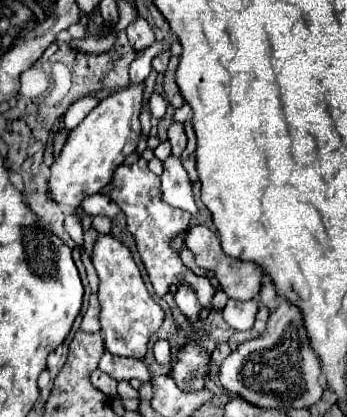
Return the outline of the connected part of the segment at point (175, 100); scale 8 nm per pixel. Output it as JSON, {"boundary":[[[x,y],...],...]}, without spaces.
{"boundary":[[[172,56],[170,62],[168,62],[168,68],[166,68],[166,74],[164,74],[164,94],[166,94],[166,100],[174,106],[174,108],[180,108],[184,104],[182,96],[180,96],[180,90],[174,82],[174,72],[176,72],[176,66],[178,66],[178,56]]]}

